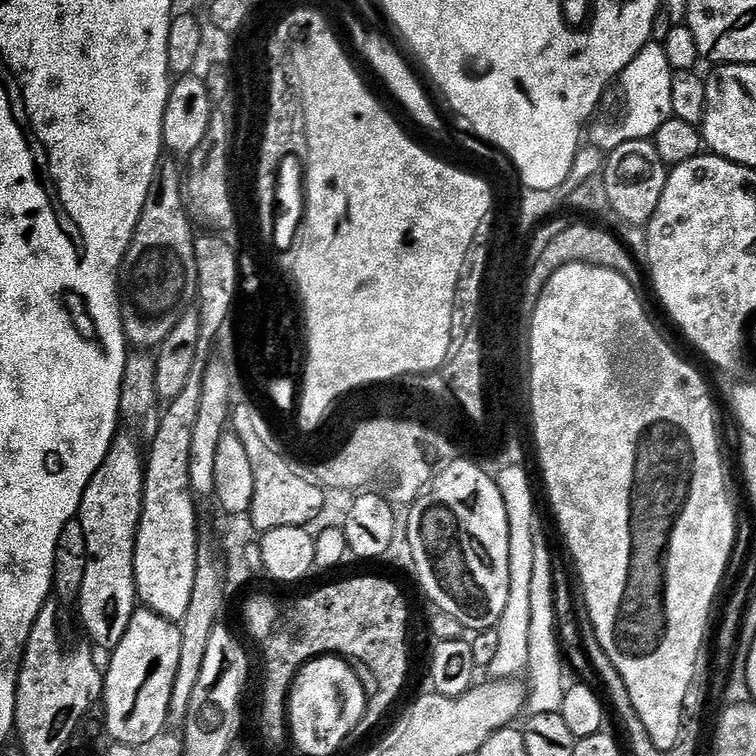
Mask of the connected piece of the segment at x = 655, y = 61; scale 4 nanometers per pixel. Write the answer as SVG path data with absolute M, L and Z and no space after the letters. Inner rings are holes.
M650 42L624 68L618 85L624 91L624 121L609 134L609 145L615 146L627 140L647 140L655 137L662 122L673 119L670 102L670 82L673 69L664 53L663 43Z

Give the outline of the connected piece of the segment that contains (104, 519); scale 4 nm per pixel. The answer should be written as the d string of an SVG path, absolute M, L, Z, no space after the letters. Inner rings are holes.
M120 434L113 440L107 458L86 486L78 513L88 547L88 561L78 607L80 620L97 649L117 648L138 607L134 554L136 531L140 529L140 515L144 509L146 460L142 448L140 452L141 445L131 435L128 436Z

